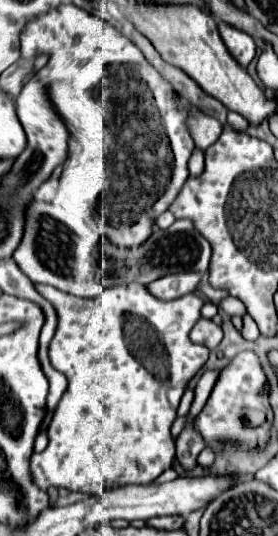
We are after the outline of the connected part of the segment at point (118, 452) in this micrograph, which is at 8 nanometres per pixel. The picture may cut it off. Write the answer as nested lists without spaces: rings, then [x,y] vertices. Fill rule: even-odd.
[[[137,281],[103,289],[103,293],[93,299],[73,297],[51,285],[35,285],[35,289],[57,311],[59,323],[49,343],[49,359],[51,365],[67,377],[69,387],[49,423],[47,449],[31,457],[33,481],[41,489],[55,485],[59,490],[71,489],[89,495],[101,495],[107,488],[117,485],[153,483],[175,459],[171,425],[177,417],[177,407],[187,383],[209,357],[207,347],[195,345],[189,339],[189,331],[201,319],[201,307],[207,301],[195,292],[163,301],[151,295],[147,285]],[[133,317],[145,323],[131,323]]]

